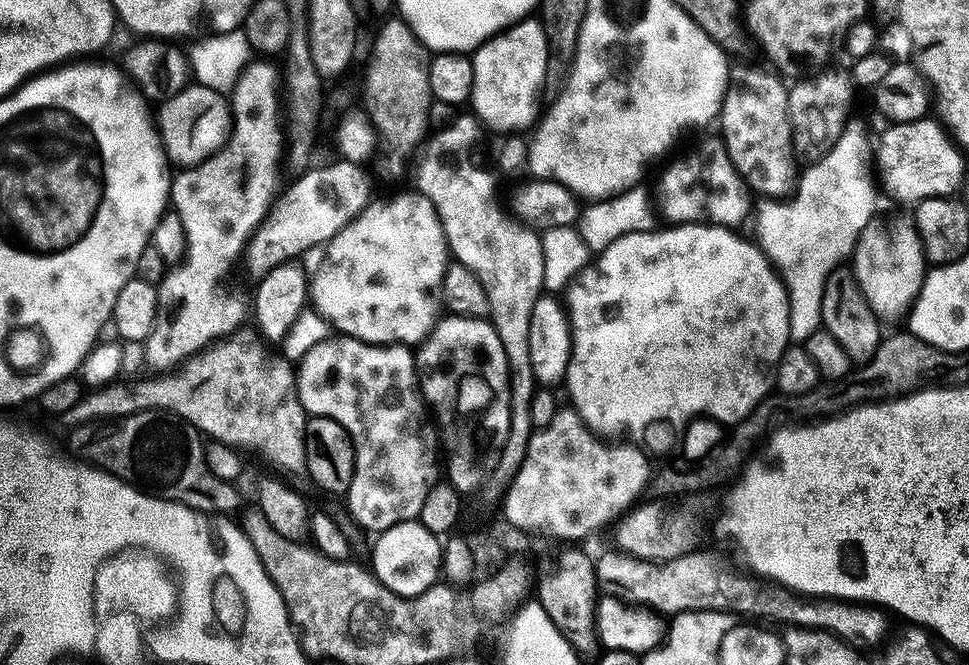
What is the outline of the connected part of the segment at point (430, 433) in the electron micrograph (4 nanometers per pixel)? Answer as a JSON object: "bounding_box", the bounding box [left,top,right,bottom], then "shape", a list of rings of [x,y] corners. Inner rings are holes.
{"bounding_box":[296,334,442,534],"shape":[[[343,334],[333,335],[329,339],[318,342],[318,346],[314,346],[298,361],[296,393],[299,394],[304,411],[307,412],[309,416],[334,418],[334,422],[338,422],[338,426],[342,426],[347,430],[350,434],[350,438],[354,442],[354,450],[356,451],[354,478],[350,482],[346,493],[346,501],[348,500],[348,508],[352,511],[353,518],[356,519],[362,527],[369,528],[372,534],[382,533],[386,531],[388,527],[392,527],[396,523],[417,519],[427,494],[429,494],[431,488],[441,479],[442,460],[441,457],[440,460],[436,457],[436,448],[438,452],[438,432],[434,427],[433,421],[430,419],[430,412],[426,407],[424,394],[420,391],[420,378],[413,349],[406,344],[367,344],[361,340],[355,340],[353,336],[345,336]]]}

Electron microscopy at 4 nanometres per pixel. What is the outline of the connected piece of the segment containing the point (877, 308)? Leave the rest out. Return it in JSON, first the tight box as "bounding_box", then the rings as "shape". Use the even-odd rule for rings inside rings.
{"bounding_box":[850,214,928,322],"shape":[[[900,214],[888,218],[874,216],[870,223],[863,228],[862,234],[856,240],[855,250],[850,260],[851,267],[859,284],[860,293],[863,294],[867,304],[877,316],[877,319],[890,322],[898,317],[900,319],[910,310],[916,296],[920,292],[928,264],[924,258],[922,240],[917,231],[916,224],[911,215]]]}

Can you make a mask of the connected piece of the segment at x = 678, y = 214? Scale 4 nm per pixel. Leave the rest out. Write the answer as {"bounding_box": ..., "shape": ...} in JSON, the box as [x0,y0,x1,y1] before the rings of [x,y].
{"bounding_box":[654,139,753,230],"shape":[[[715,139],[702,141],[697,148],[690,149],[685,156],[665,166],[656,184],[656,194],[654,190],[654,208],[668,219],[669,225],[700,226],[707,222],[736,230],[747,216],[749,219],[753,215],[753,193],[736,169],[723,139]]]}

